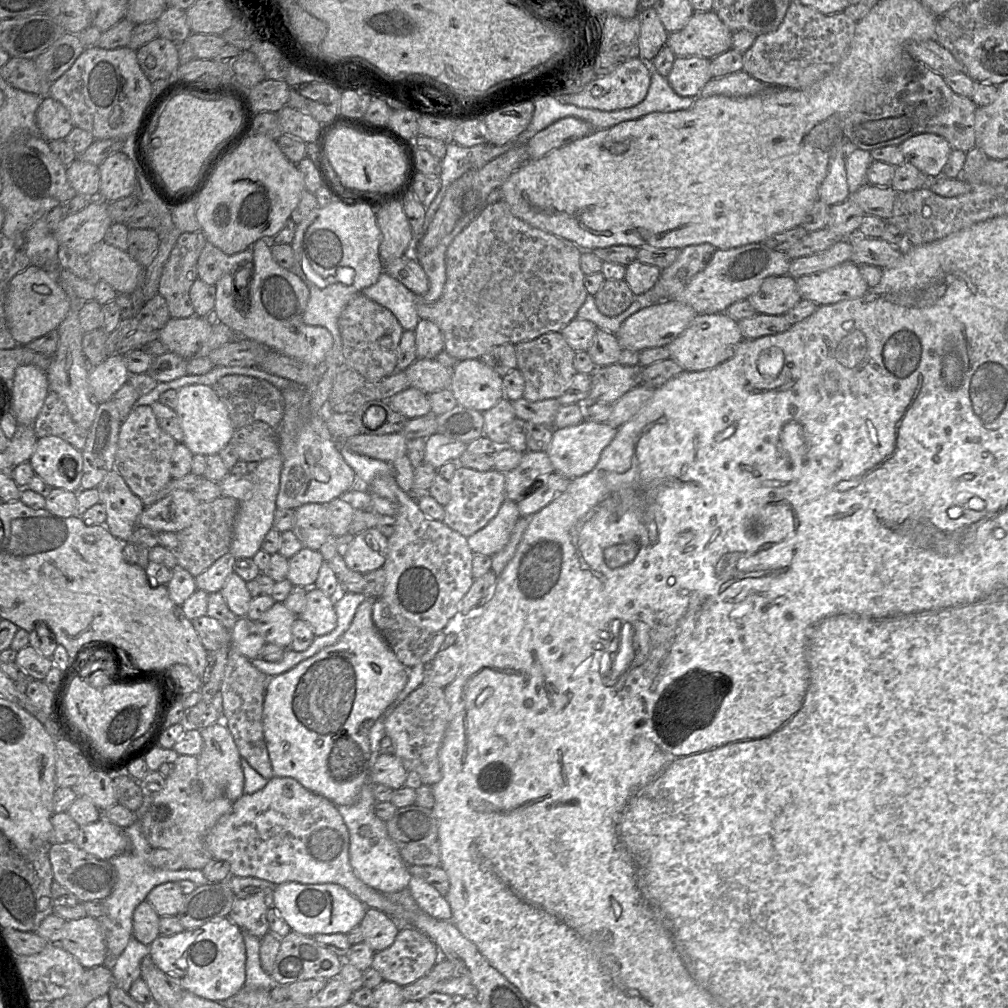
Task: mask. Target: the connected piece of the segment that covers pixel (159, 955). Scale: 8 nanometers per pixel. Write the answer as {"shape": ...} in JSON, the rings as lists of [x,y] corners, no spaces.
{"shape":[[[228,917],[173,936],[160,935],[149,945],[149,956],[160,970],[176,978],[185,992],[207,1000],[224,1002],[245,984],[246,947],[243,933]]]}

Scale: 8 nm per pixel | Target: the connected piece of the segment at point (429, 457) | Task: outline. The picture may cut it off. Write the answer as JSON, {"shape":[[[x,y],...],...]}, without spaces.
{"shape":[[[434,433],[426,438],[424,462],[438,469],[449,461],[458,462],[466,449],[466,443]]]}

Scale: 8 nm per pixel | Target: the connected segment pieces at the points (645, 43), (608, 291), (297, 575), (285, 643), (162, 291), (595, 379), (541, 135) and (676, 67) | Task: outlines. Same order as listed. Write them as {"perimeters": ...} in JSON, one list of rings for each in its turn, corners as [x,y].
{"perimeters":[[[[653,7],[640,10],[637,17],[639,17],[640,22],[639,57],[646,62],[652,62],[654,57],[666,45],[669,33],[664,28]]],[[[606,279],[594,298],[598,310],[603,315],[614,317],[624,312],[635,300],[636,295],[625,279]]],[[[302,547],[288,559],[287,579],[293,586],[311,588],[315,585],[323,563],[324,559],[319,550]]],[[[275,602],[255,621],[266,643],[290,648],[292,626],[297,615],[292,613],[283,602]]],[[[202,231],[180,235],[161,274],[158,293],[166,300],[171,318],[195,315],[190,289],[198,277],[198,259],[207,243]]],[[[612,364],[597,367],[592,375],[589,402],[613,404],[625,393],[642,383],[641,365]]],[[[576,117],[561,118],[536,133],[527,142],[529,159],[537,160],[551,150],[585,137],[594,130],[601,129],[594,129],[590,123]]],[[[699,56],[676,57],[667,80],[680,96],[697,97],[712,79],[711,59]]]]}

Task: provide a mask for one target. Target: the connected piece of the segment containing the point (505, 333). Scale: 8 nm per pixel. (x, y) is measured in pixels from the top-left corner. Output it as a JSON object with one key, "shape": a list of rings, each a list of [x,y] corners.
{"shape":[[[503,200],[486,206],[480,215],[473,220],[449,245],[446,256],[446,283],[441,297],[433,303],[419,302],[417,312],[420,319],[430,320],[441,330],[444,338],[444,350],[457,361],[479,359],[493,347],[503,344],[518,344],[522,341],[533,340],[548,332],[561,332],[568,323],[576,318],[579,308],[583,305],[588,295],[584,285],[585,274],[580,267],[582,249],[574,242],[563,237],[545,232],[533,227],[518,217],[514,216],[507,203]]]}

